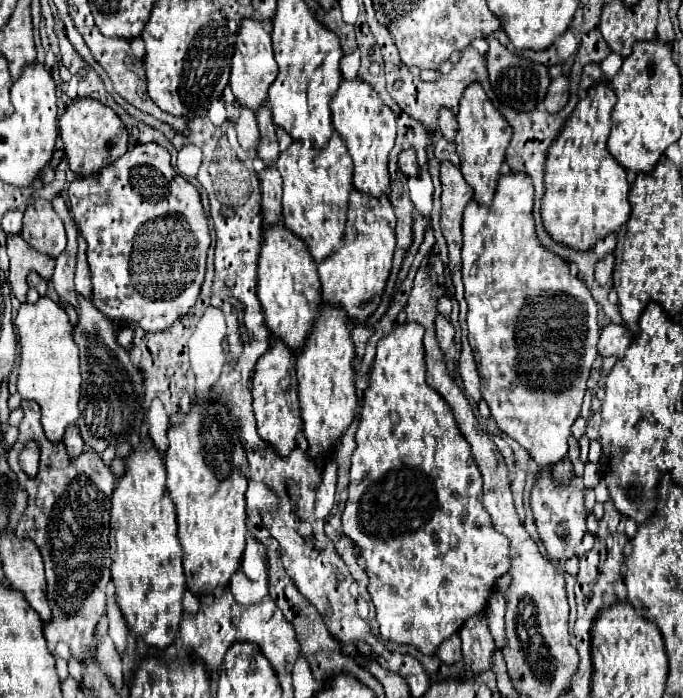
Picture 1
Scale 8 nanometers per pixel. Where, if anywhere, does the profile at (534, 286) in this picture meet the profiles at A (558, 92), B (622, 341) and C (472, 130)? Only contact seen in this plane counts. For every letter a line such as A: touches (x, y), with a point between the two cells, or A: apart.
A: apart
B: touches (598, 342)
C: touches (493, 195)

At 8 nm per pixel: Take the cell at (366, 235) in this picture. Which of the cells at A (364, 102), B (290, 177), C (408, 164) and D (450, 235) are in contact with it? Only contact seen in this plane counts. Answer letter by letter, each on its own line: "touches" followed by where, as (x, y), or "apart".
A: touches (369, 194)
B: touches (343, 231)
C: apart
D: apart

